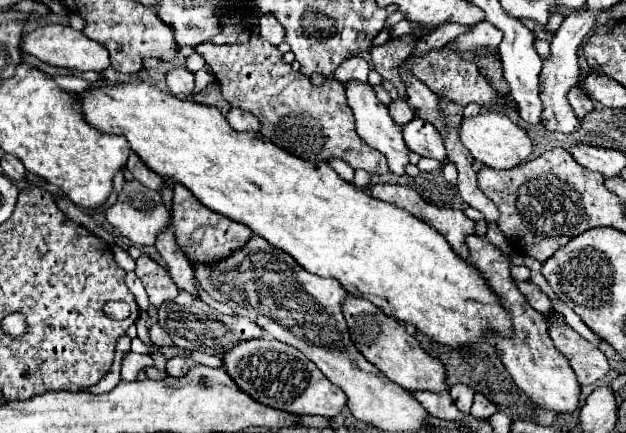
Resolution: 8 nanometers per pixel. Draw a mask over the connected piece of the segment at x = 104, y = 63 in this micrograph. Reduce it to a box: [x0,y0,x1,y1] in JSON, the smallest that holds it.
[22,24,110,72]

